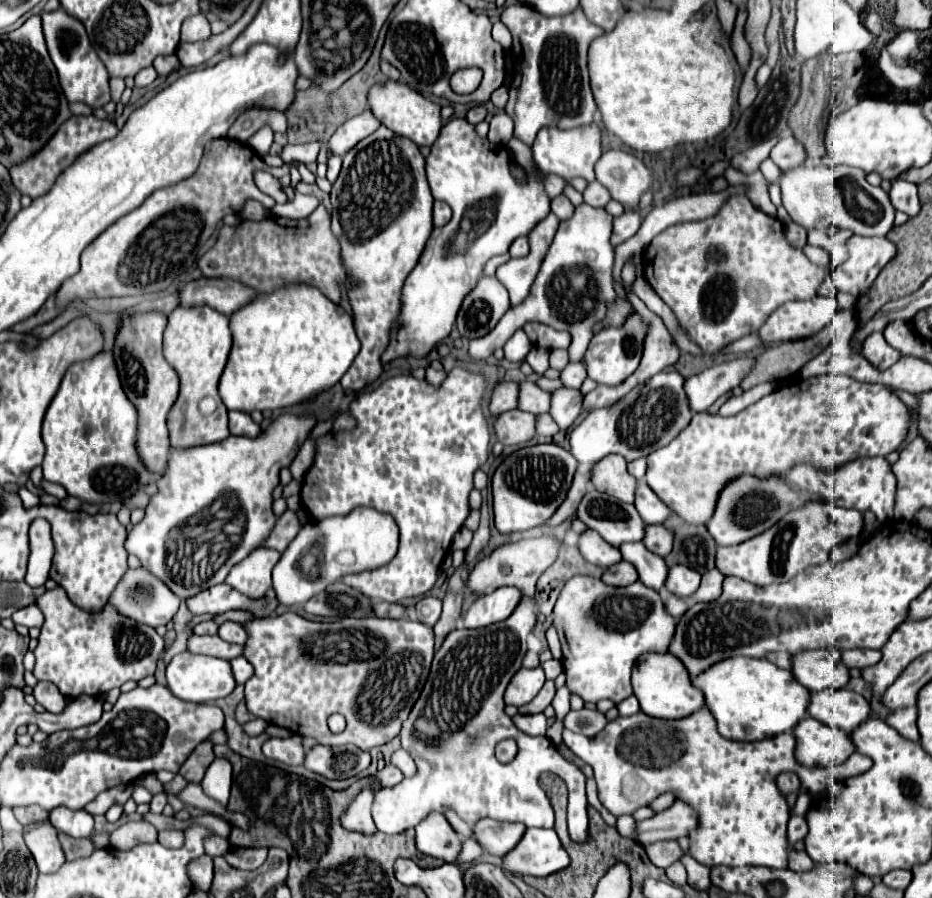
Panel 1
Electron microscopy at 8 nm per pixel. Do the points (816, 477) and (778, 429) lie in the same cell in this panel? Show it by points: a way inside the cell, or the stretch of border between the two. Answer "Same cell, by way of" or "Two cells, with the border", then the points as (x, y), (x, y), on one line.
Two cells, with the border (744, 474), (753, 474), (765, 478), (787, 472), (801, 461), (808, 461), (817, 467), (833, 470), (859, 457), (867, 457)

